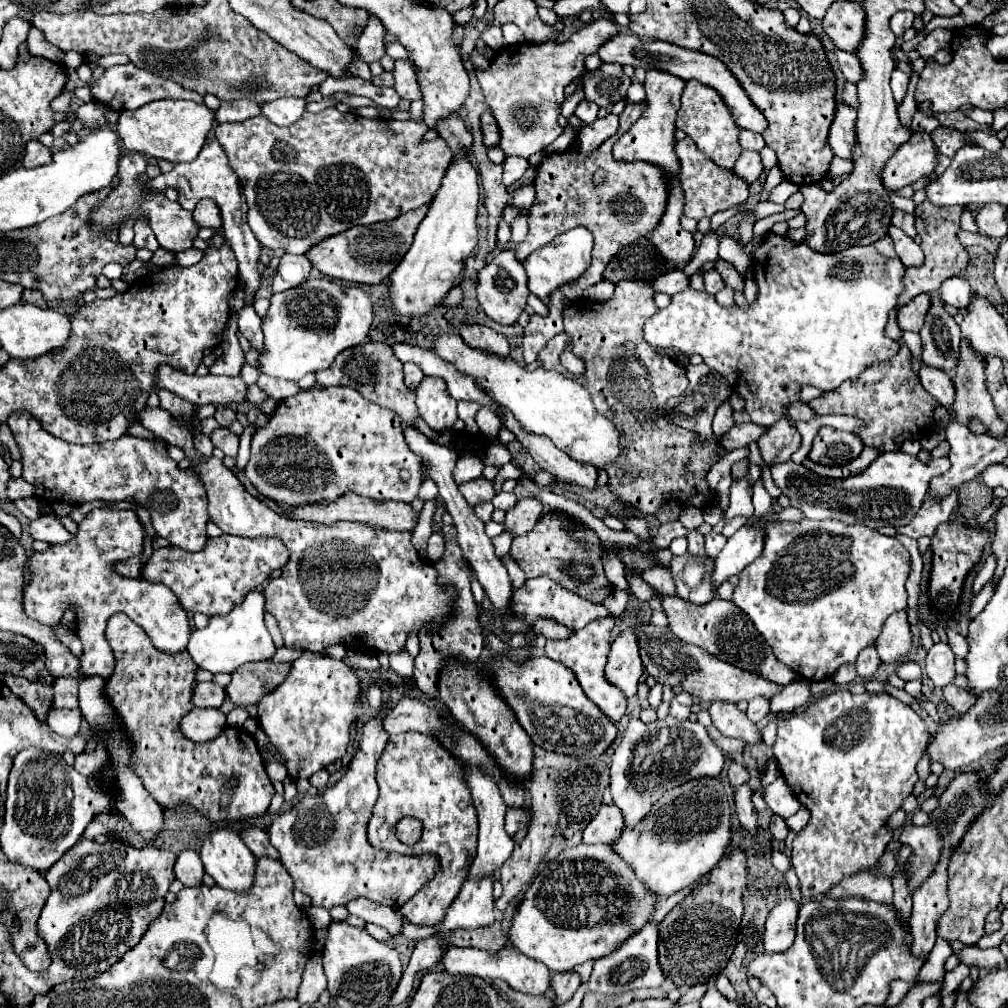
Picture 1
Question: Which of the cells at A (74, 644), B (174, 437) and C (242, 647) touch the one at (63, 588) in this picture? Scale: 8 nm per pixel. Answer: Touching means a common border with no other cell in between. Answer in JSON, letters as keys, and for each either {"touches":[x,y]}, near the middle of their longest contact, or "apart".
{"A":{"touches":[79,640]},"B":"apart","C":{"touches":[189,638]}}

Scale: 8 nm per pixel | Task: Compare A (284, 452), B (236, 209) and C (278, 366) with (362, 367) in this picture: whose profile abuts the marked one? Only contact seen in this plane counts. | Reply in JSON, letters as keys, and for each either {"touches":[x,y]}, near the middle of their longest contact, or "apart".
{"A":{"touches":[367,399]},"B":"apart","C":{"touches":[340,352]}}

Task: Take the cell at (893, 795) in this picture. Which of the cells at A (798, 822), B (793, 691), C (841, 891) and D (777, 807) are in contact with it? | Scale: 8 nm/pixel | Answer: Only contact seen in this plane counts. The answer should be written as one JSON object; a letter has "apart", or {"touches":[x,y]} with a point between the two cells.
{"A":{"touches":[808,820]},"B":{"touches":[803,707]},"C":{"touches":[838,882]},"D":{"touches":[791,790]}}

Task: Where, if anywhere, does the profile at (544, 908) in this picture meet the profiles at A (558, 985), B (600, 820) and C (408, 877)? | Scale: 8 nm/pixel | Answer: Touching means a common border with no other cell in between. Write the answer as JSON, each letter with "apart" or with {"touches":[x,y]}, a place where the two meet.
{"A":{"touches":[560,972]},"B":{"touches":[595,843]},"C":"apart"}

